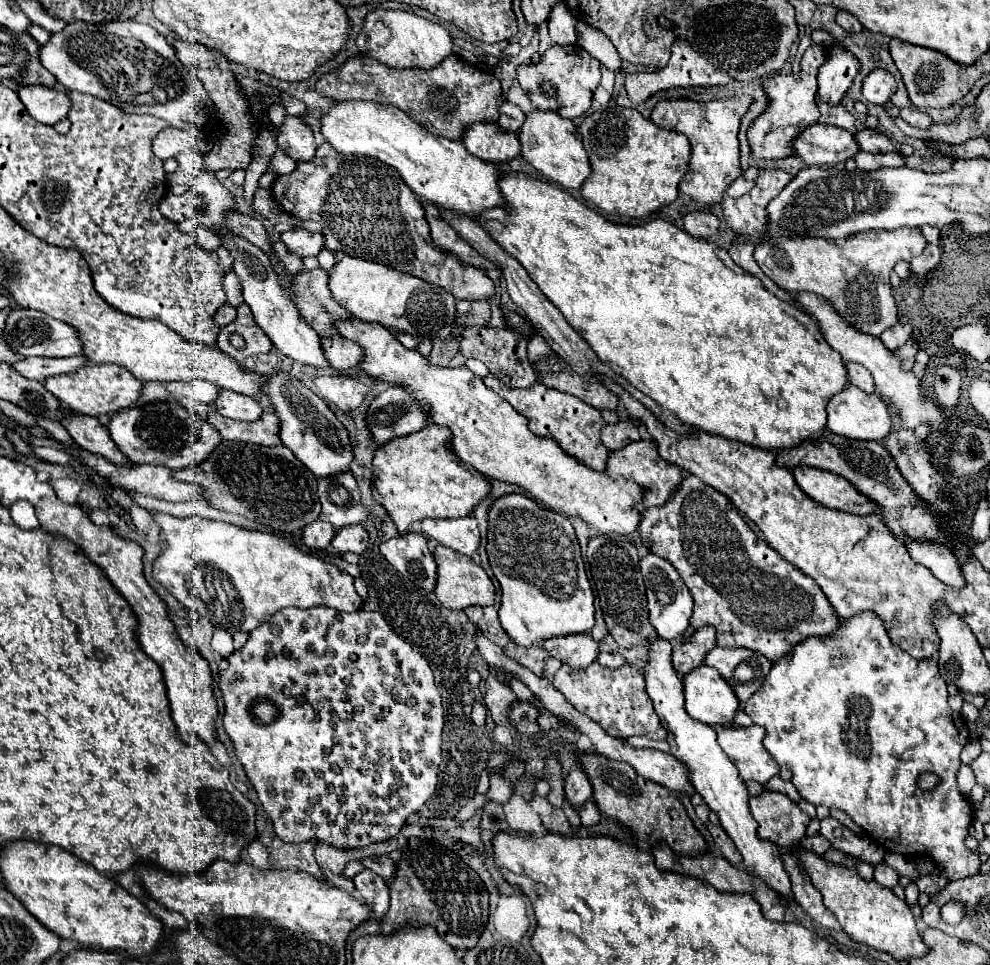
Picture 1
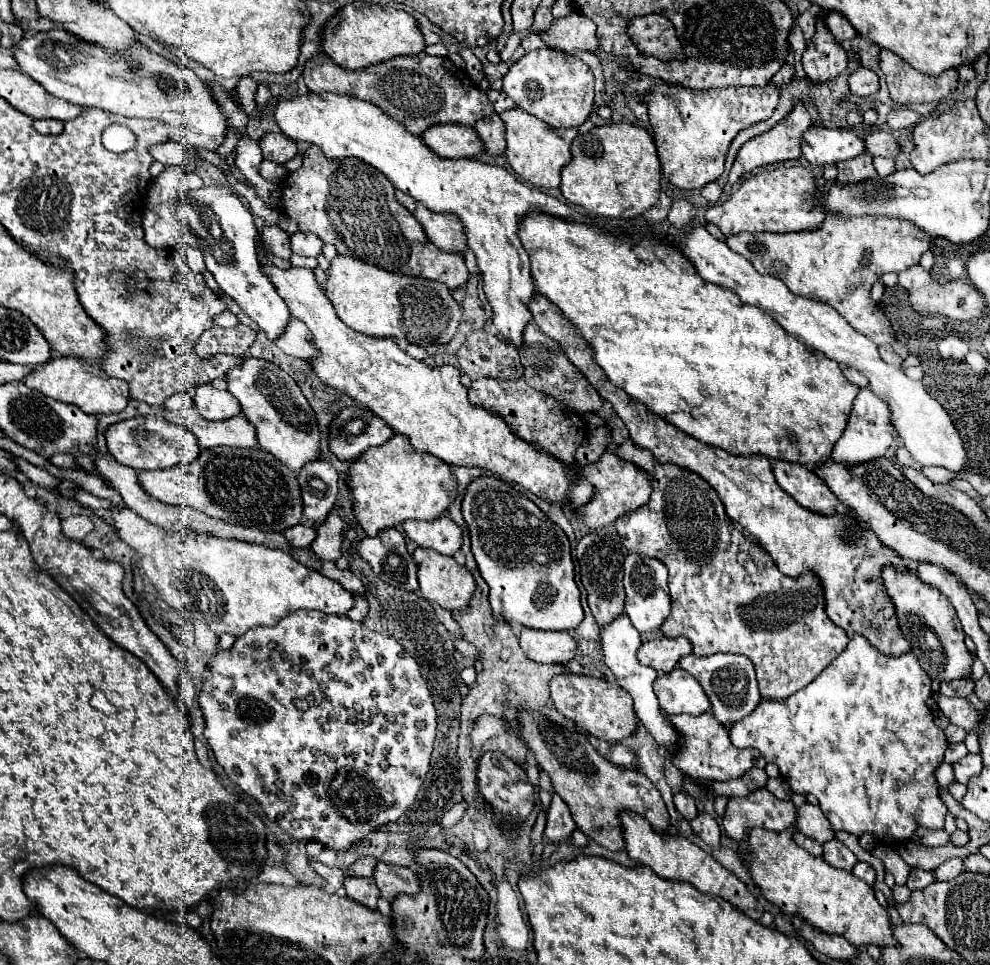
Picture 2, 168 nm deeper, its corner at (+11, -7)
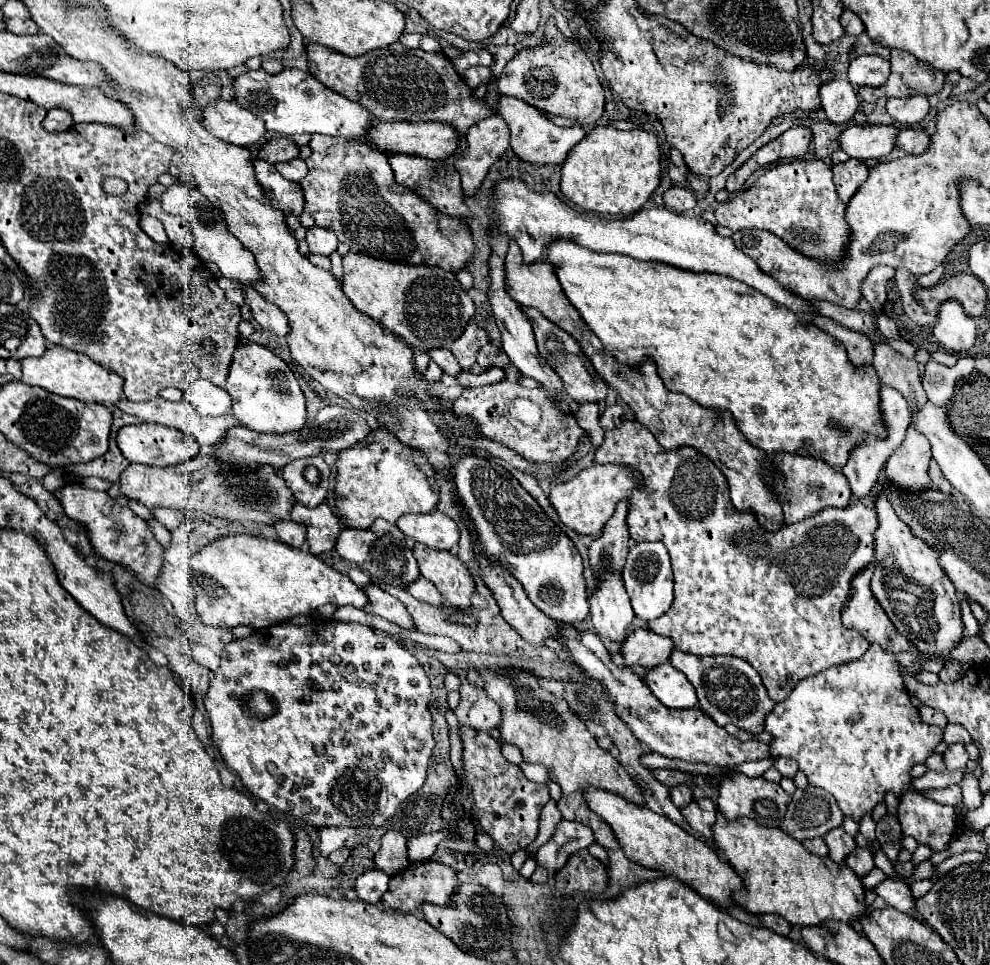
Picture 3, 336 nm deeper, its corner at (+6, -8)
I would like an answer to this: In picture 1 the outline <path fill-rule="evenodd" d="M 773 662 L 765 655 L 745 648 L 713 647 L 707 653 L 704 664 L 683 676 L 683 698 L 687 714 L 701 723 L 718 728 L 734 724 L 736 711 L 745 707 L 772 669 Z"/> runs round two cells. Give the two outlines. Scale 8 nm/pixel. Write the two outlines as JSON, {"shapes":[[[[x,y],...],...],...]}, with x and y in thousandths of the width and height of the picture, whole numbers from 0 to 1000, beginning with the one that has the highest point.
{"shapes":[[[[725,669],[714,677],[711,688],[724,694],[741,715],[747,734],[771,711],[782,689],[773,679],[760,673]]],[[[712,688],[706,689],[690,701],[690,723],[694,740],[708,749],[725,754],[732,750],[741,750],[743,737],[747,735],[746,726],[742,722],[735,708],[726,699],[725,695]]]]}

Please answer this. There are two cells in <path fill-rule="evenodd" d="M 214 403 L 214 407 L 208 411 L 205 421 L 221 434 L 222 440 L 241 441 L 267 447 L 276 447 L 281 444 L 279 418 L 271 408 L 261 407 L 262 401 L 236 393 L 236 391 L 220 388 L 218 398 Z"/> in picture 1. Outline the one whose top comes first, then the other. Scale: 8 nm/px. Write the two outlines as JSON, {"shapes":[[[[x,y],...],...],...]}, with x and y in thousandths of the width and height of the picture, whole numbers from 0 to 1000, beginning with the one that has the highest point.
{"shapes":[[[[226,402],[221,403],[220,412],[216,418],[215,424],[222,430],[249,437],[262,434],[269,424],[268,421],[264,422],[265,416]]],[[[269,423],[264,432],[254,437],[230,434],[220,426],[210,426],[207,436],[223,450],[224,456],[243,457],[252,460],[279,463],[282,454],[282,433],[274,423]]]]}

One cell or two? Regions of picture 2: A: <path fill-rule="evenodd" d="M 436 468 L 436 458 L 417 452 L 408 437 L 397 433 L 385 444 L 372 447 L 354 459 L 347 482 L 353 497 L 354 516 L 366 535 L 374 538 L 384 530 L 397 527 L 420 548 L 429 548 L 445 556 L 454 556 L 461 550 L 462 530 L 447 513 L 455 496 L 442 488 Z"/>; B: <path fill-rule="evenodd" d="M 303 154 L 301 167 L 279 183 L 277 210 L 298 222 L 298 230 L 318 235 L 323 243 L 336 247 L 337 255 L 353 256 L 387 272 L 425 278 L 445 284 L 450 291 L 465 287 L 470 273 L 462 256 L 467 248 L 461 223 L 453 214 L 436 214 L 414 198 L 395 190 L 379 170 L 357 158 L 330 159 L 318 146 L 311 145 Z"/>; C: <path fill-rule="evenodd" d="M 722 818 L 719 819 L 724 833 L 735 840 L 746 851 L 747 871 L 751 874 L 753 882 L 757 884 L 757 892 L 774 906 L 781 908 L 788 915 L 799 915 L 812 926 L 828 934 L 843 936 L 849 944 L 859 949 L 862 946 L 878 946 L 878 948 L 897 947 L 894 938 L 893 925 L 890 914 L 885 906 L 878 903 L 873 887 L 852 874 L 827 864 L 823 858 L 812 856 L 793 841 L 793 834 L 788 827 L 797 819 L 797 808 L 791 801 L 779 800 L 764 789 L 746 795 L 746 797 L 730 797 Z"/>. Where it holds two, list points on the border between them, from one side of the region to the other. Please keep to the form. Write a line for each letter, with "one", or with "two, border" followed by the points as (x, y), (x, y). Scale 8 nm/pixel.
A: two, border (447, 513), (431, 521), (408, 519), (402, 527)
B: two, border (395, 190), (395, 197), (417, 219), (425, 235), (437, 248), (461, 255)
C: two, border (787, 829), (773, 831), (753, 827), (748, 832), (748, 837), (742, 845)

